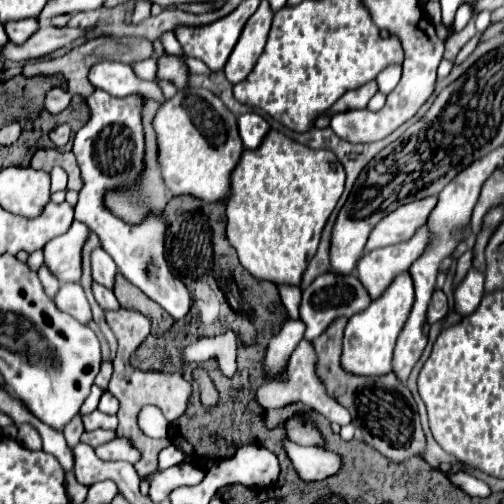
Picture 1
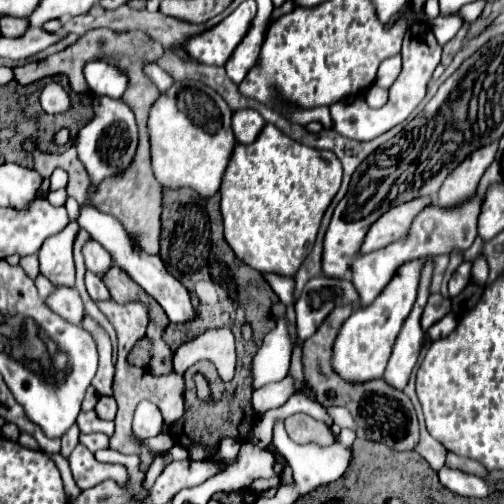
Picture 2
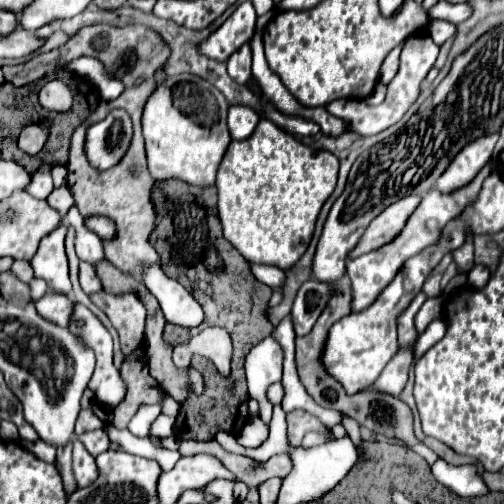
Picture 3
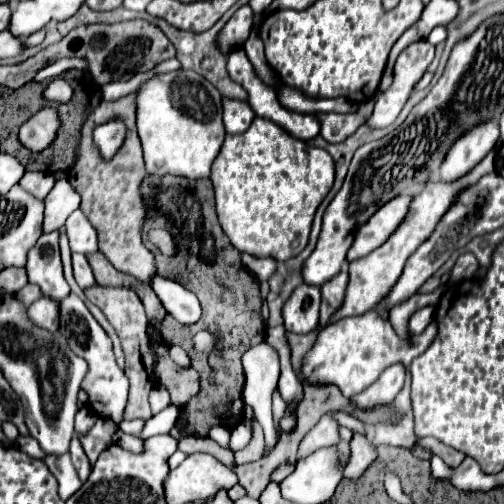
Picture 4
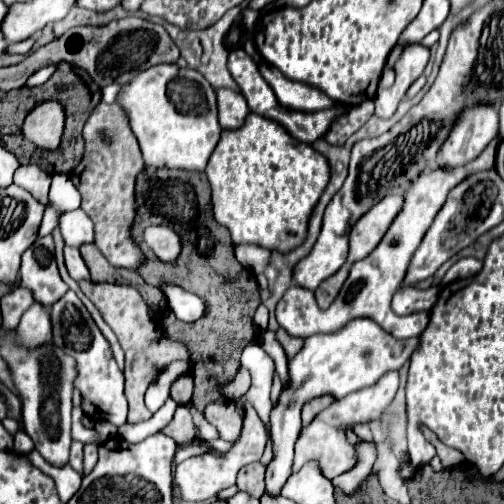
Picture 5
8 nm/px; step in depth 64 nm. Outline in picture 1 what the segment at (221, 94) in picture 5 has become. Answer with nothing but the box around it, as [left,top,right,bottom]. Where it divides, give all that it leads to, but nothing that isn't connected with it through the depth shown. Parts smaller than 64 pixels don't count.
[238,114,270,150]

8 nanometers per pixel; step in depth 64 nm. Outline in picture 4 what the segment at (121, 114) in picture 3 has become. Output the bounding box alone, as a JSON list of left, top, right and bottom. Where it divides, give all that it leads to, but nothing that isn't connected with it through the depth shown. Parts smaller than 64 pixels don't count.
[92,118,126,162]

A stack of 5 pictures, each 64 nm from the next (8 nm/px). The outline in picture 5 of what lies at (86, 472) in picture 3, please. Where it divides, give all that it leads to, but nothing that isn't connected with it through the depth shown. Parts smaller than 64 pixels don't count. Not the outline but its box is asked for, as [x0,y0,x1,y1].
[70,442,82,472]

